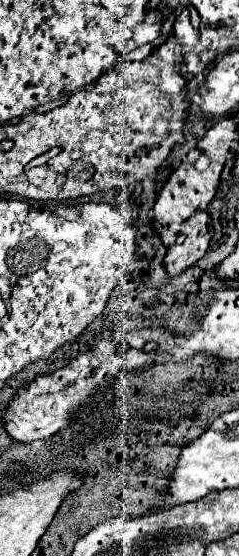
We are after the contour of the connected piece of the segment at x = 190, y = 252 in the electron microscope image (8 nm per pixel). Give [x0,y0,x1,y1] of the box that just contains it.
[164,211,212,277]

